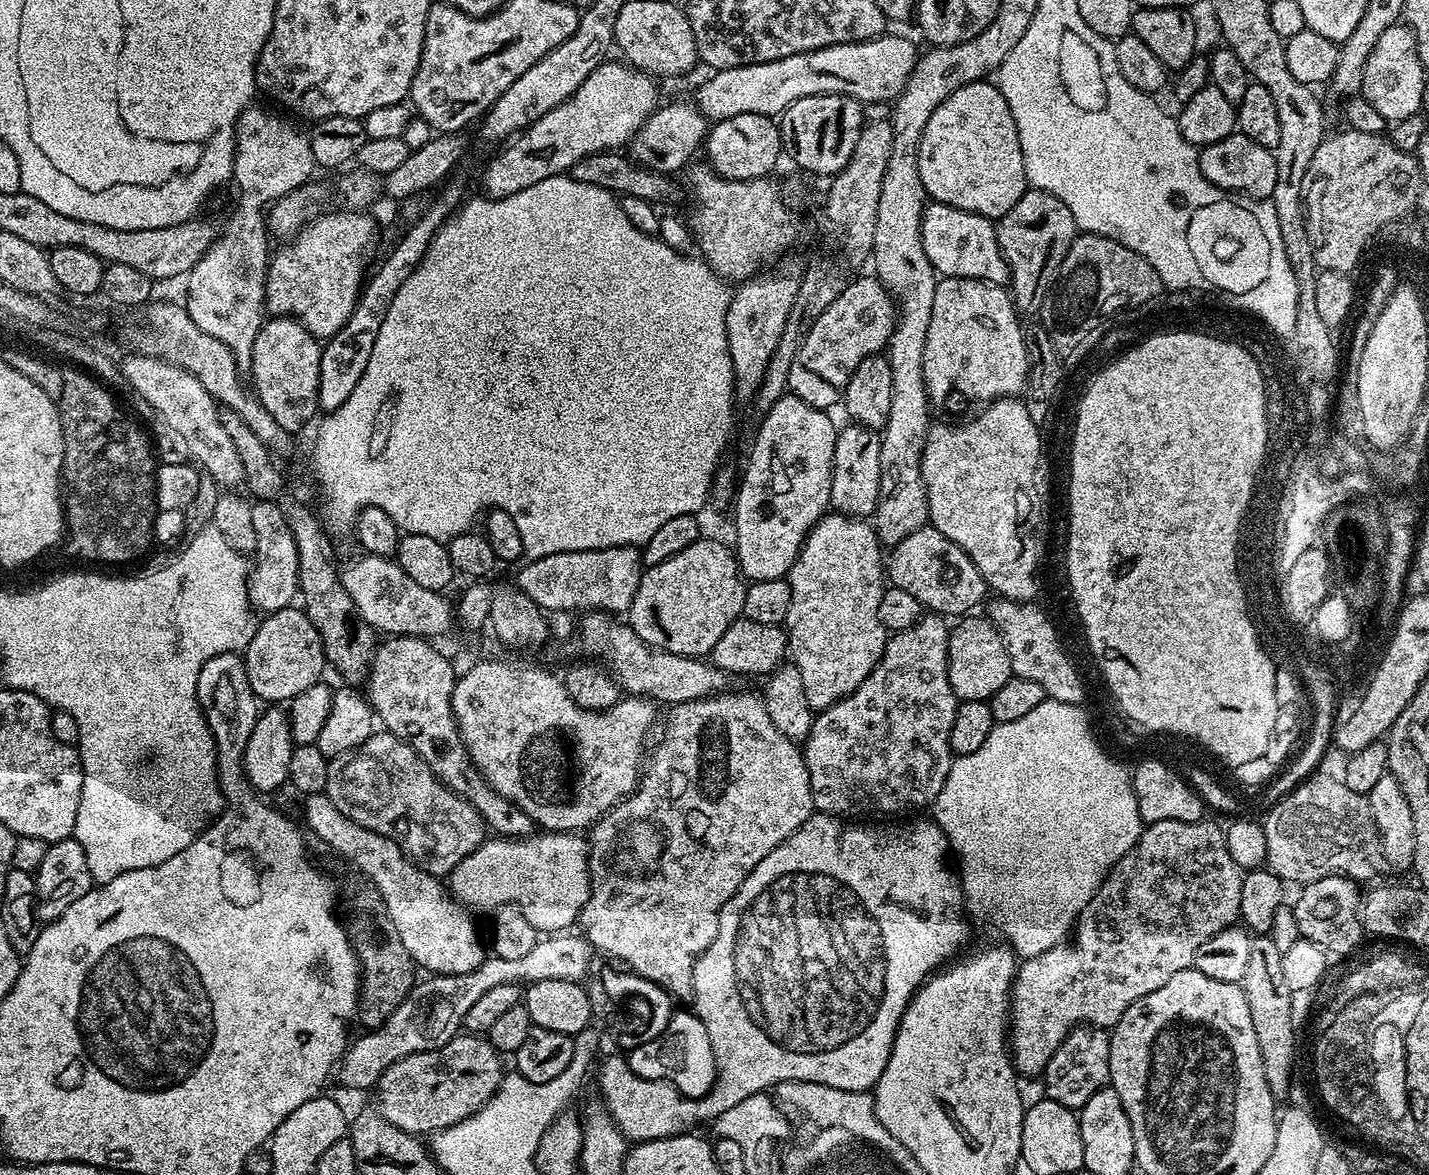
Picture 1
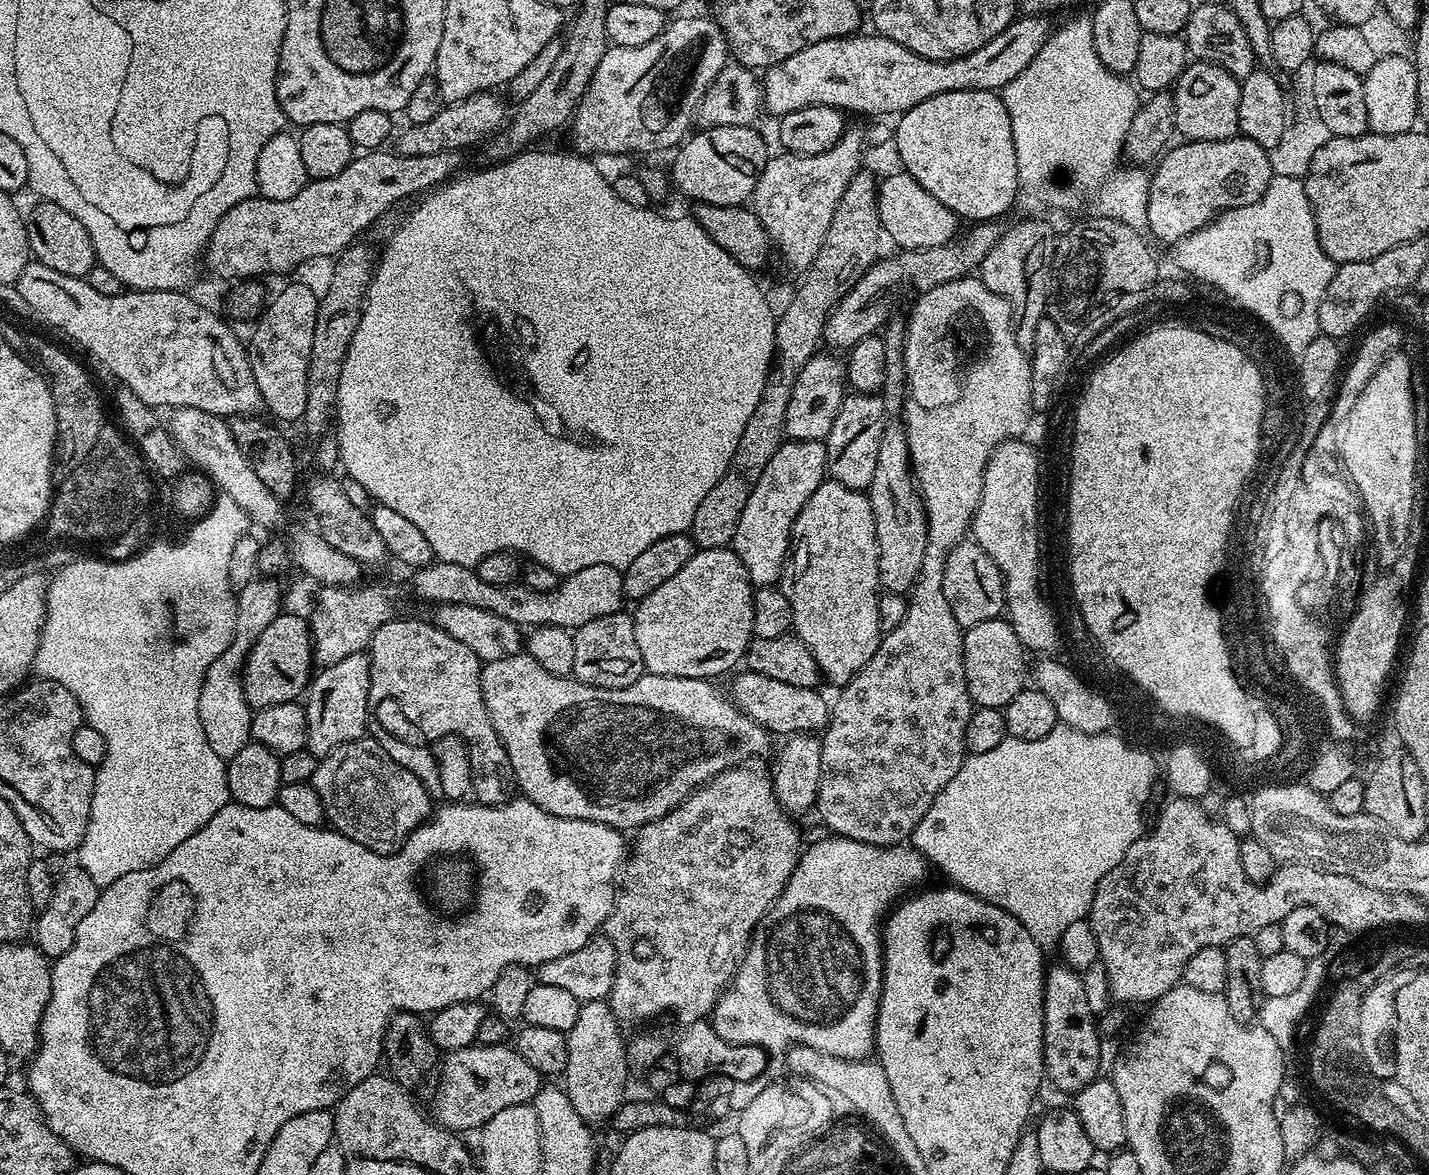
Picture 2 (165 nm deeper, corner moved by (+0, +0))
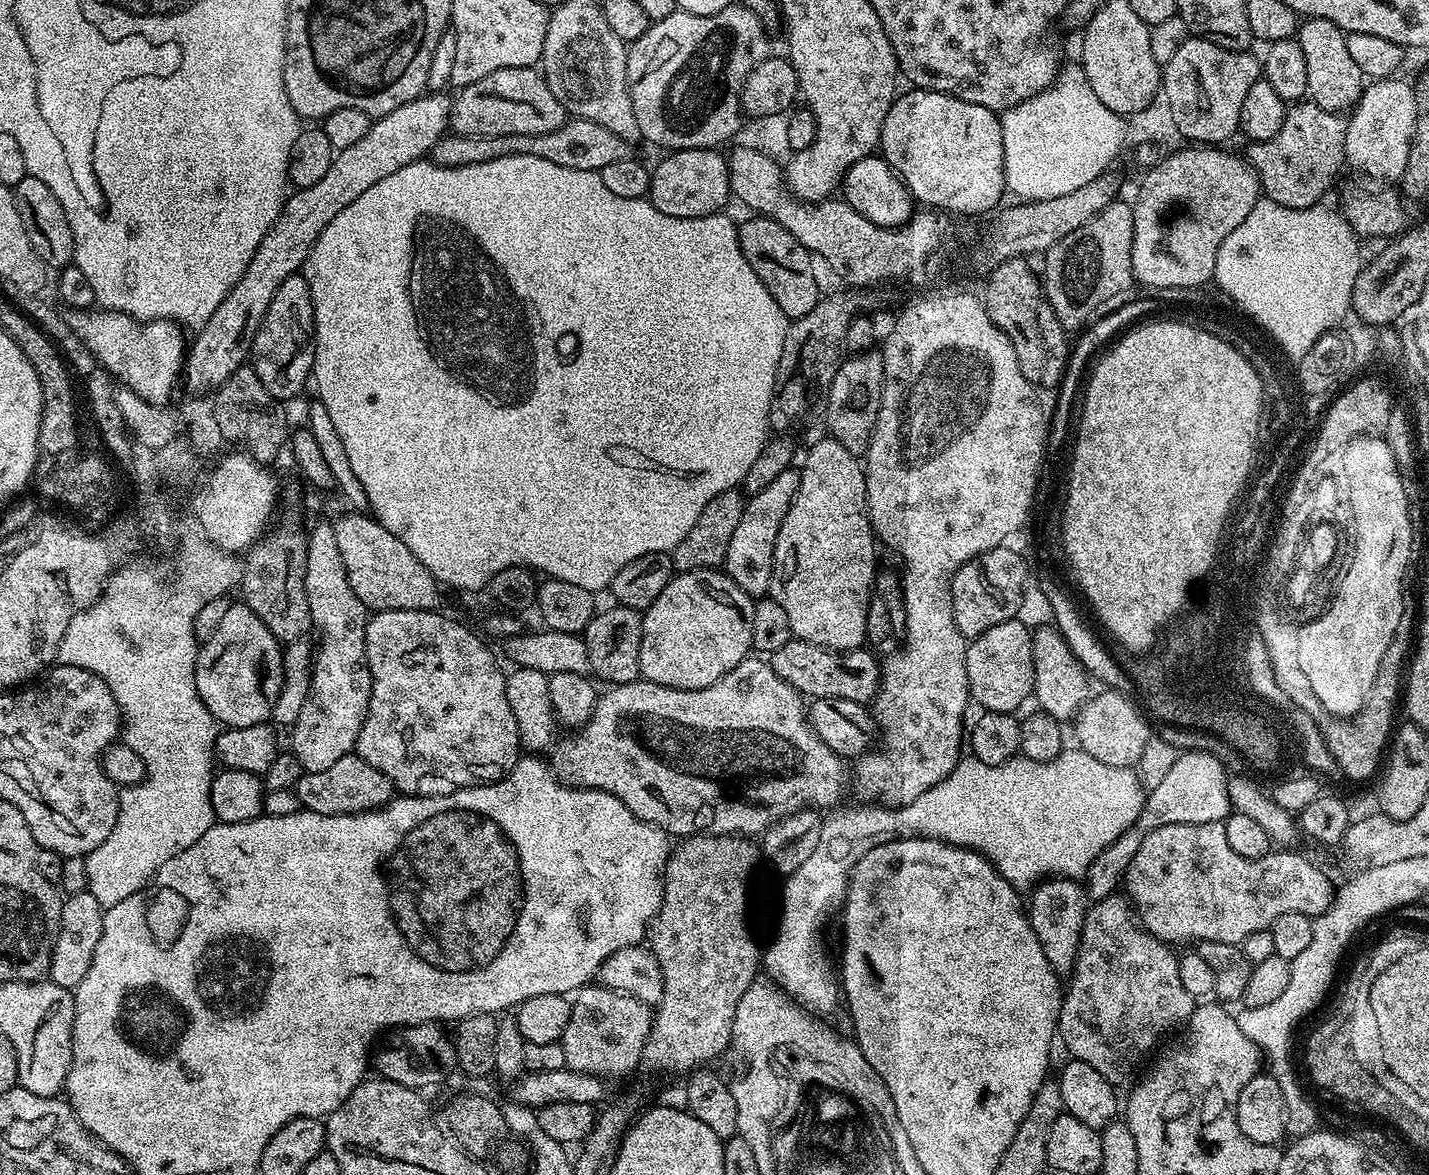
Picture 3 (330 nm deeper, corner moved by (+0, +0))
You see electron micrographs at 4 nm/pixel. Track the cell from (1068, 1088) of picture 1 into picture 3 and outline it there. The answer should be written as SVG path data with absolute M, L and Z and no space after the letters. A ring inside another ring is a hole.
M1045 878L1031 889L1030 895L1032 897L1029 900L1027 897L1026 900L1026 911L1030 926L1038 938L1038 946L1042 946L1042 954L1046 954L1046 962L1050 962L1050 966L1056 971L1056 975L1067 978L1072 975L1072 967L1076 961L1078 942L1084 925L1084 916L1088 913L1090 907L1090 901L1085 895L1085 889L1072 878Z

